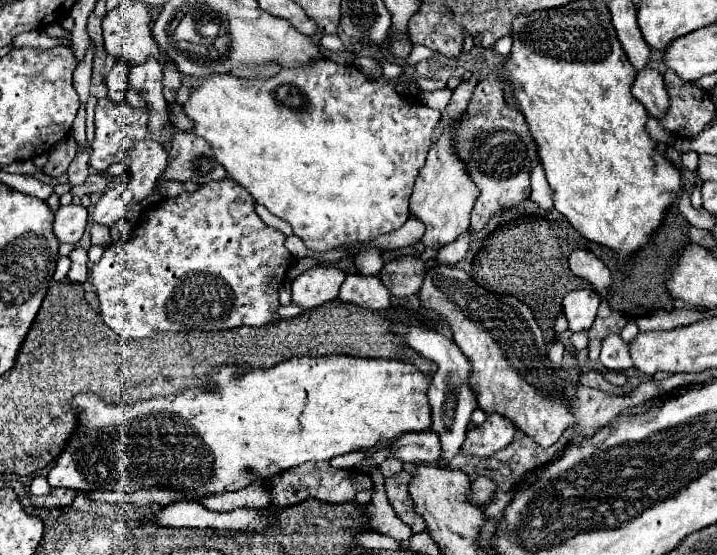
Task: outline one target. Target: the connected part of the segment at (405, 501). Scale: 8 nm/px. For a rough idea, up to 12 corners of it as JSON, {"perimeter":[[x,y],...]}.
{"perimeter":[[401,471],[385,479],[387,499],[397,517],[413,533],[425,531],[415,513],[407,483],[409,473]]}

